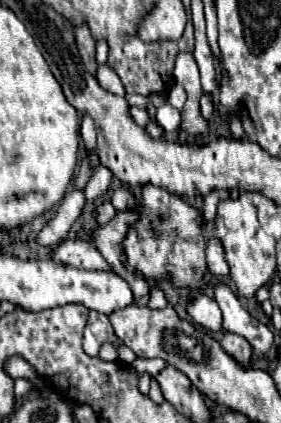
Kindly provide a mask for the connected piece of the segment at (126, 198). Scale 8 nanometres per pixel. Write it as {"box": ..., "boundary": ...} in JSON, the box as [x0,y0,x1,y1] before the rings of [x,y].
{"box":[110,186,136,210],"boundary":[[[120,186],[120,188],[112,194],[110,200],[112,200],[112,204],[114,204],[116,210],[126,210],[128,206],[132,206],[132,204],[136,202],[136,196],[130,192],[130,188]]]}

